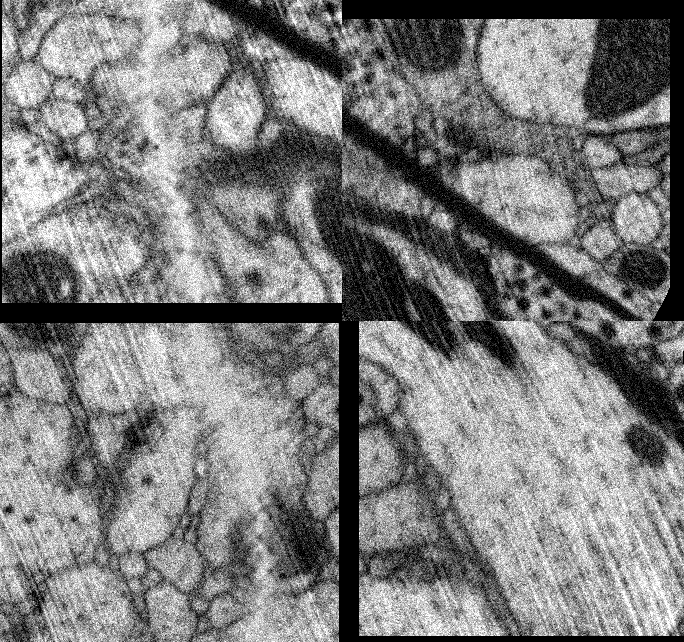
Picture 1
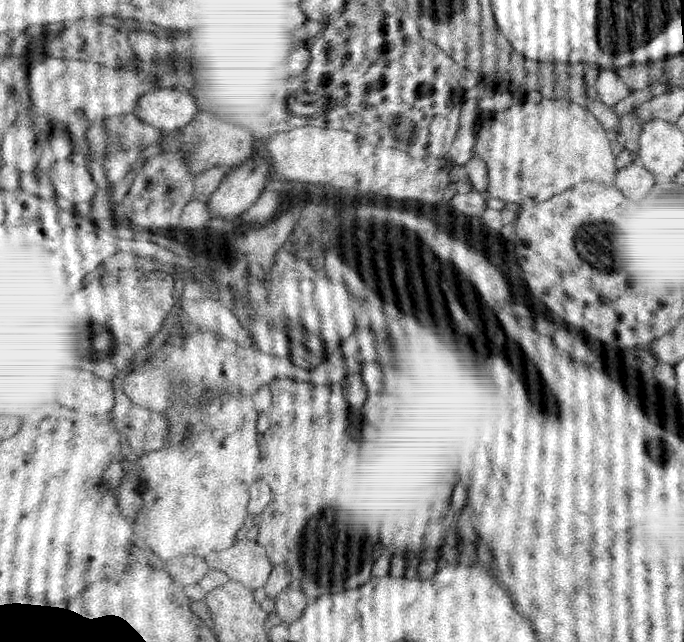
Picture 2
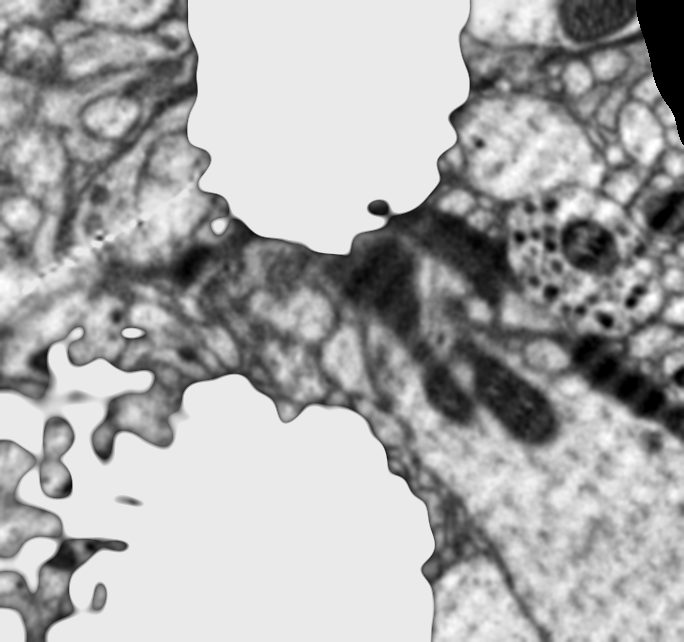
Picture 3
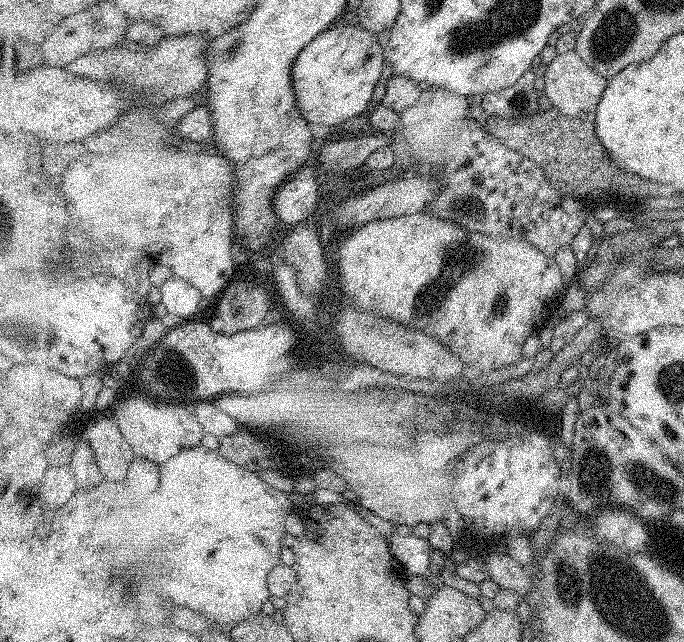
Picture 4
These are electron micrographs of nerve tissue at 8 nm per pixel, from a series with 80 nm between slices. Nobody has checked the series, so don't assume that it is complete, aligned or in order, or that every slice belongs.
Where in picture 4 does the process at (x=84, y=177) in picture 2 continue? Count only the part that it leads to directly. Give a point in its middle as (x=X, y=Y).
(x=178, y=296)

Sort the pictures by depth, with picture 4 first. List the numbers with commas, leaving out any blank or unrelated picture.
4, 3, 2, 1

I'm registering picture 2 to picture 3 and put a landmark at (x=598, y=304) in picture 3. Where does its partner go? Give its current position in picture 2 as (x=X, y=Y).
(x=608, y=303)

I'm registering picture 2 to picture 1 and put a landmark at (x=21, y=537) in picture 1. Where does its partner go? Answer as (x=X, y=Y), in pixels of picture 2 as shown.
(x=47, y=560)

